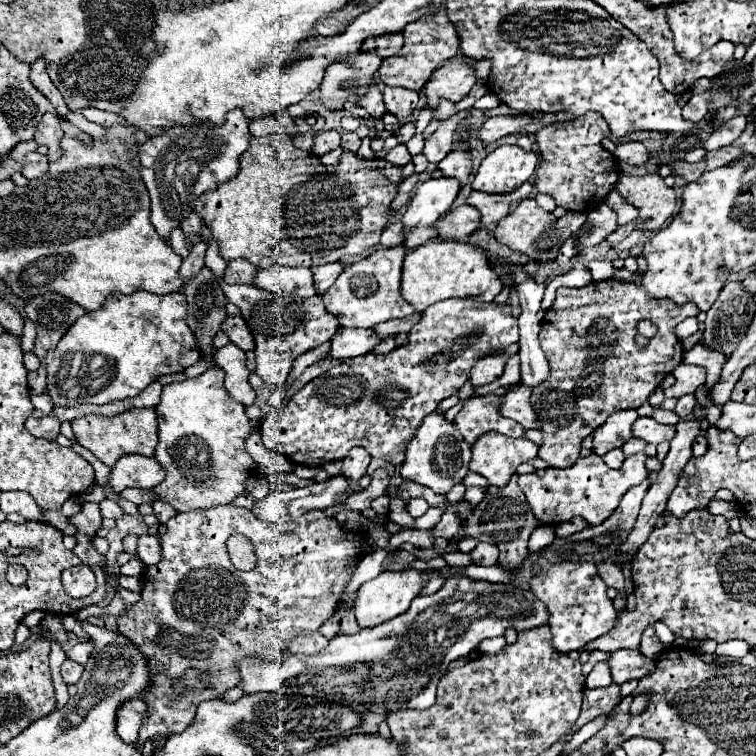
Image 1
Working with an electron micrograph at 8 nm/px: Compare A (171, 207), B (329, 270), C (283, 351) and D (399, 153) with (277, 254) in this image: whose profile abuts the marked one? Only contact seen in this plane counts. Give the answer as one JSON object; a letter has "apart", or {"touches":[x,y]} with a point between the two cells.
{"A":{"touches":[226,181]},"B":{"touches":[324,263]},"C":{"touches":[217,249]},"D":{"touches":[395,164]}}

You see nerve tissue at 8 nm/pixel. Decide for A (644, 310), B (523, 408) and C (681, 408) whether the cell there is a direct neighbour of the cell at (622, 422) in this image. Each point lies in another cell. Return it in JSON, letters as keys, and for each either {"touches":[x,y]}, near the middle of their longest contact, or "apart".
{"A":{"touches":[610,415]},"B":"apart","C":"apart"}

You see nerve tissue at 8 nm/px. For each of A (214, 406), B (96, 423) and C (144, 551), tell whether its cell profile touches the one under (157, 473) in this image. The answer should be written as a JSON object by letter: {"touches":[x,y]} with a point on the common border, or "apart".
{"A":{"touches":[158,460]},"B":{"touches":[131,454]},"C":"apart"}

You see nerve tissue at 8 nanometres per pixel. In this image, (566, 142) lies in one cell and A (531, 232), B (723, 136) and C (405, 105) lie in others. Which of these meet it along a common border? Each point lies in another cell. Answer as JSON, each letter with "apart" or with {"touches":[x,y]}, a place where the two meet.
{"A":{"touches":[576,211]},"B":"apart","C":"apart"}

